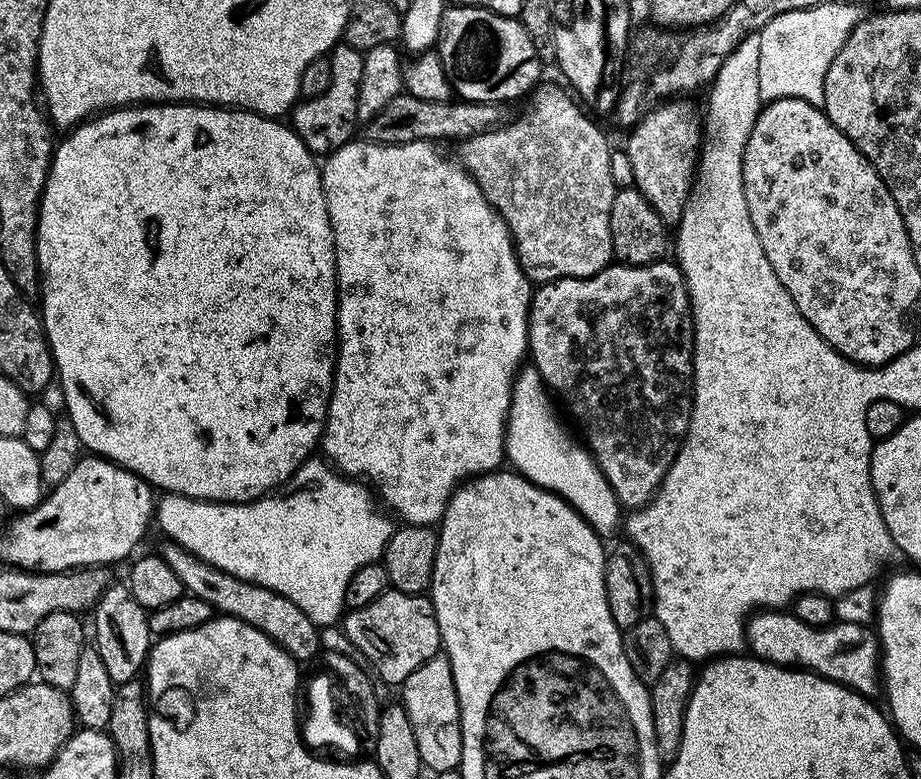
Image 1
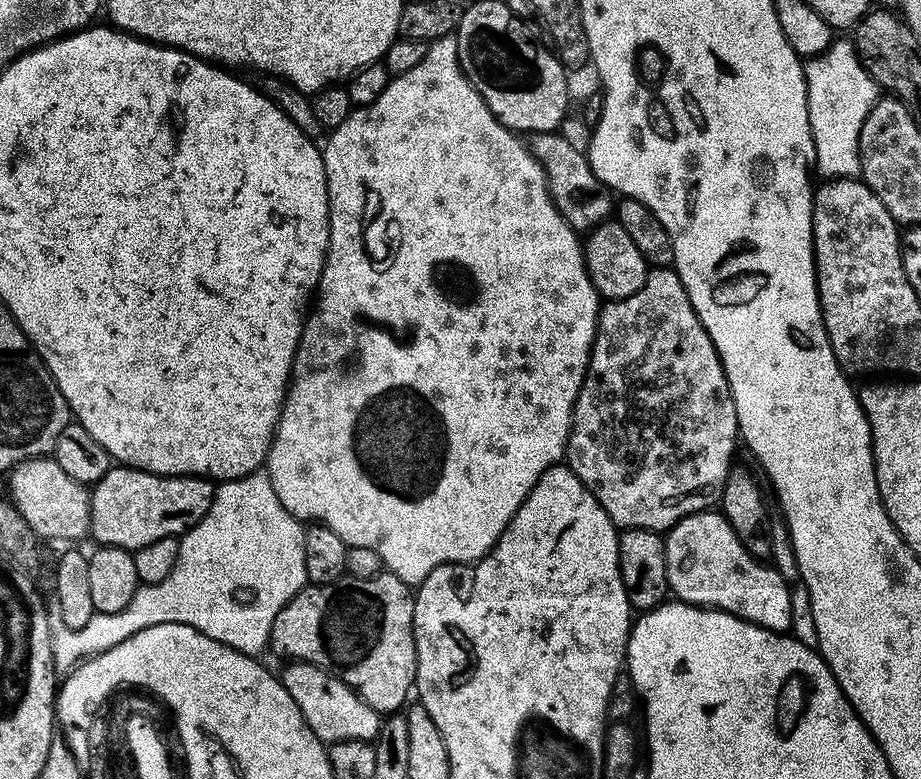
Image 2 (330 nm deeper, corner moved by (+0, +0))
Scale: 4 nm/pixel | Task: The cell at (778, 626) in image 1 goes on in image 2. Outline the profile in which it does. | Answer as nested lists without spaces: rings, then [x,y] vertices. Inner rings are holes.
[[[720,510],[695,512],[682,518],[664,536],[666,550],[666,578],[671,595],[677,601],[695,604],[705,608],[714,608],[722,612],[748,620],[759,628],[768,628],[771,632],[787,633],[792,627],[792,588],[771,563],[761,562],[749,554],[746,546],[734,534],[730,522]]]

